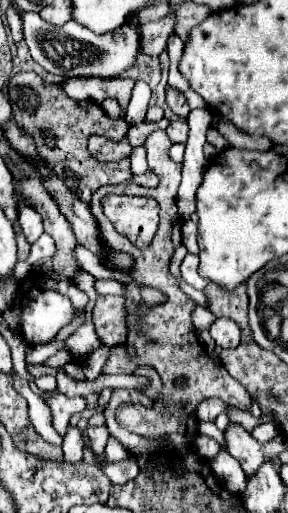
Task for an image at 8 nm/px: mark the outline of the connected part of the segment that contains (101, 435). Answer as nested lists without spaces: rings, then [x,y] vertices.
[[[89,426],[87,434],[90,442],[92,442],[92,446],[94,446],[96,450],[98,450],[98,448],[102,450],[102,448],[106,446],[106,440],[108,440],[108,430],[106,430],[106,426]]]

